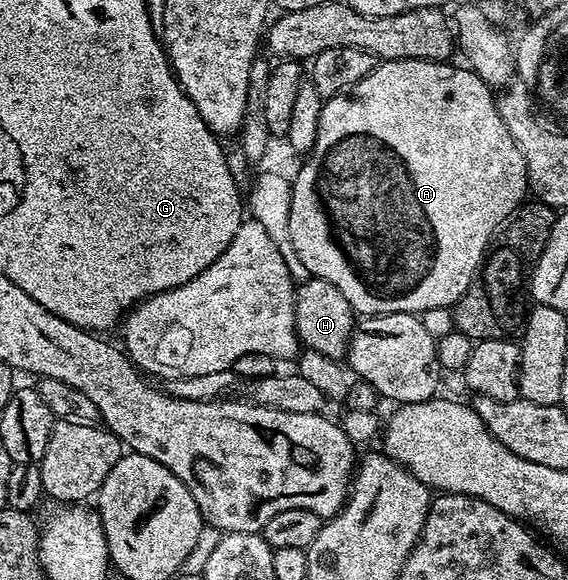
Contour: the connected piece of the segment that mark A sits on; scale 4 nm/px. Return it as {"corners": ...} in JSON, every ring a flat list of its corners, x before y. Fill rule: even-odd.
{"corners":[[387,59,373,67,348,93,329,96,322,105,320,129,316,133,314,147,303,158,306,160,302,168,292,175,291,216,288,217,292,245,300,261,304,261,307,276,332,281,332,285,336,285,336,289,348,297,359,316,420,313,424,309,437,307,453,308,470,288,471,281,481,268,491,246,490,238,494,230,501,228,523,206,522,198,528,195,526,162,520,149,516,149,512,133,508,133,508,125,504,125,500,117,495,92,469,66,453,67,452,64,450,61,432,59]]}

